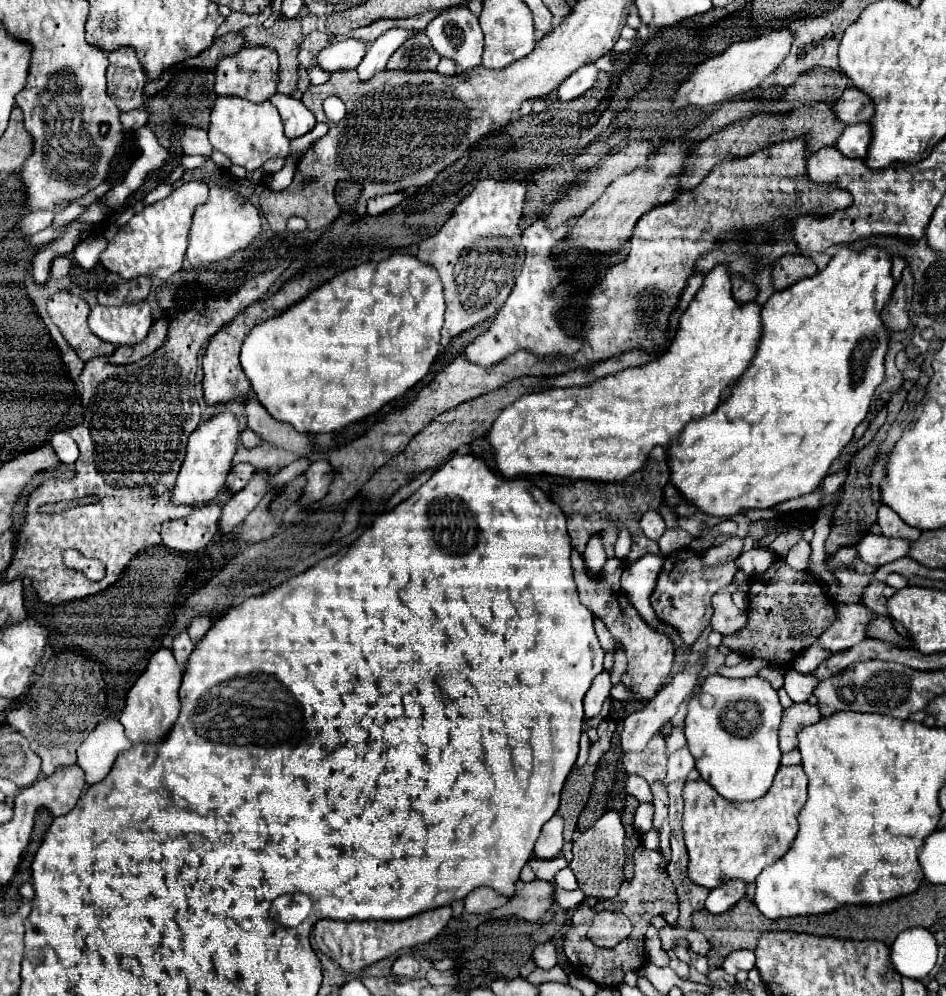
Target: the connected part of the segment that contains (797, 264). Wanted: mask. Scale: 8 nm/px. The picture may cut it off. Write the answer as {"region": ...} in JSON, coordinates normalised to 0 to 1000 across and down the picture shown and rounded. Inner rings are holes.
{"region":[[[829,256],[816,266],[816,284],[818,290],[827,292],[850,278],[858,278],[863,274],[863,266],[852,256]]]}

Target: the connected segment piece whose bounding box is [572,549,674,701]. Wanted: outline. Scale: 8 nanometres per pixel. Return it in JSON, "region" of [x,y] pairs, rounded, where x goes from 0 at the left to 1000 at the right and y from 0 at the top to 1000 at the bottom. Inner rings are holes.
{"region":[[[609,551],[605,553],[605,573],[607,573],[607,581],[609,581],[609,589],[611,589],[615,607],[619,607],[626,615],[630,615],[641,626],[643,634],[662,652],[664,668],[658,678],[660,690],[670,696],[668,698],[670,704],[687,704],[704,688],[704,684],[708,680],[708,672],[710,672],[710,664],[712,664],[710,644],[704,638],[687,632],[683,628],[683,623],[674,617],[674,613],[664,605],[660,595],[647,595],[643,591],[641,583],[636,583],[634,579],[624,579],[617,569],[617,561]]]}

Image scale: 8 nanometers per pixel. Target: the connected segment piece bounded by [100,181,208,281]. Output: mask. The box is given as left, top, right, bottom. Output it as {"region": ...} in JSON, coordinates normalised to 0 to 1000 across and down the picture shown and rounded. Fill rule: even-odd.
{"region":[[[201,182],[182,192],[175,200],[154,206],[146,216],[142,216],[125,236],[114,242],[112,250],[106,254],[106,264],[125,274],[131,280],[144,280],[148,276],[167,276],[171,282],[178,282],[186,272],[192,270],[195,254],[199,248],[199,234],[203,226],[205,210],[220,200],[220,186],[214,182]]]}

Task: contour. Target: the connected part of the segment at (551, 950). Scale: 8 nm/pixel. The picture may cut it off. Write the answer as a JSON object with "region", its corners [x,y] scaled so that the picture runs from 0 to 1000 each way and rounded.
{"region":[[[581,945],[569,949],[569,951],[562,955],[562,965],[564,965],[567,971],[571,971],[571,973],[584,973],[584,971],[588,969],[588,951],[586,951]]]}

